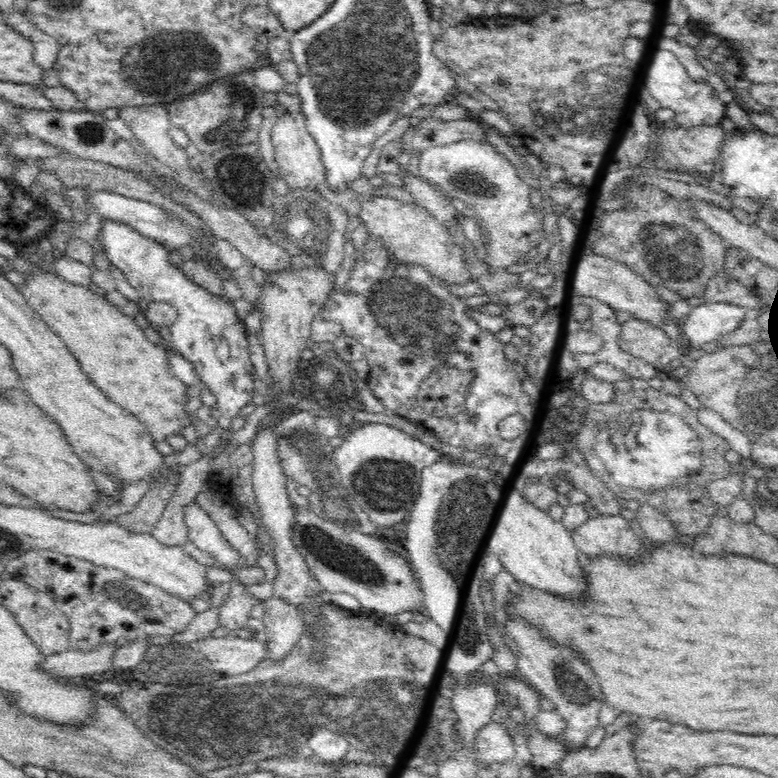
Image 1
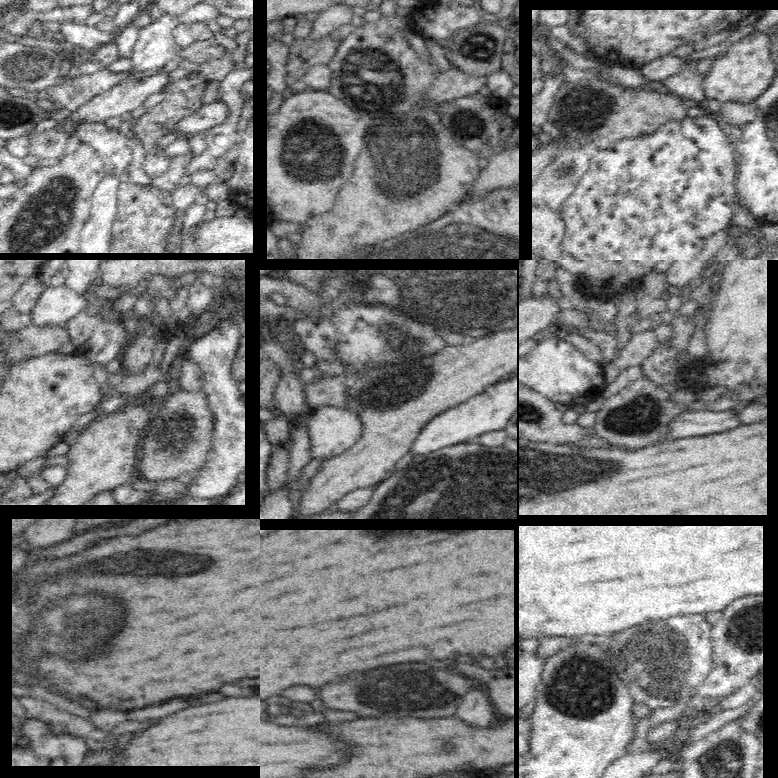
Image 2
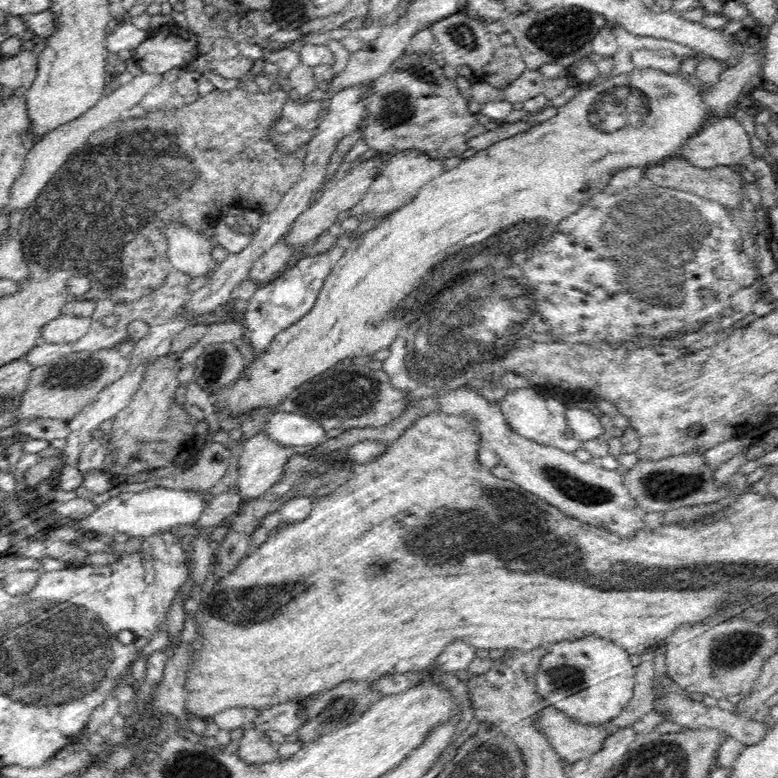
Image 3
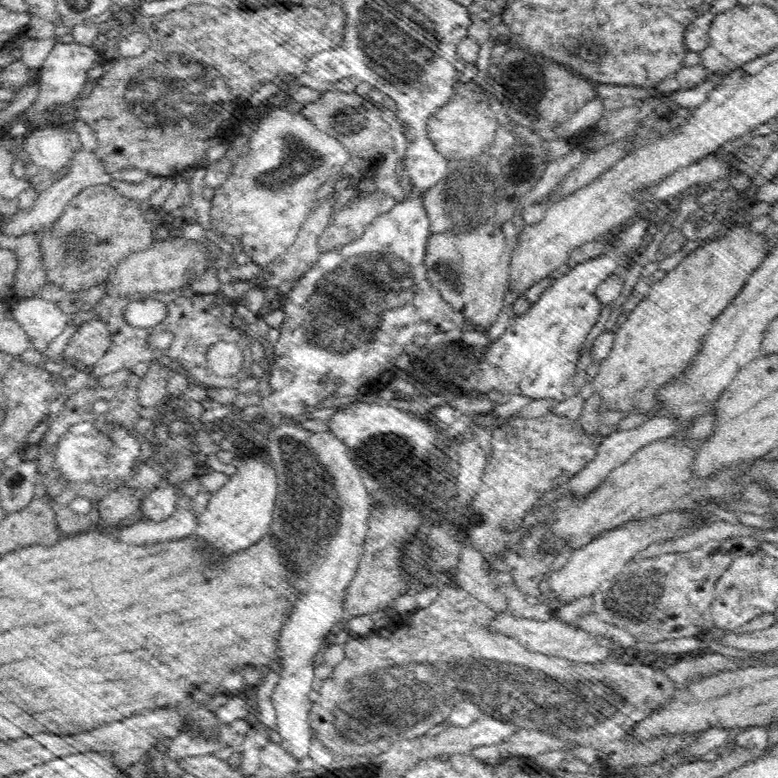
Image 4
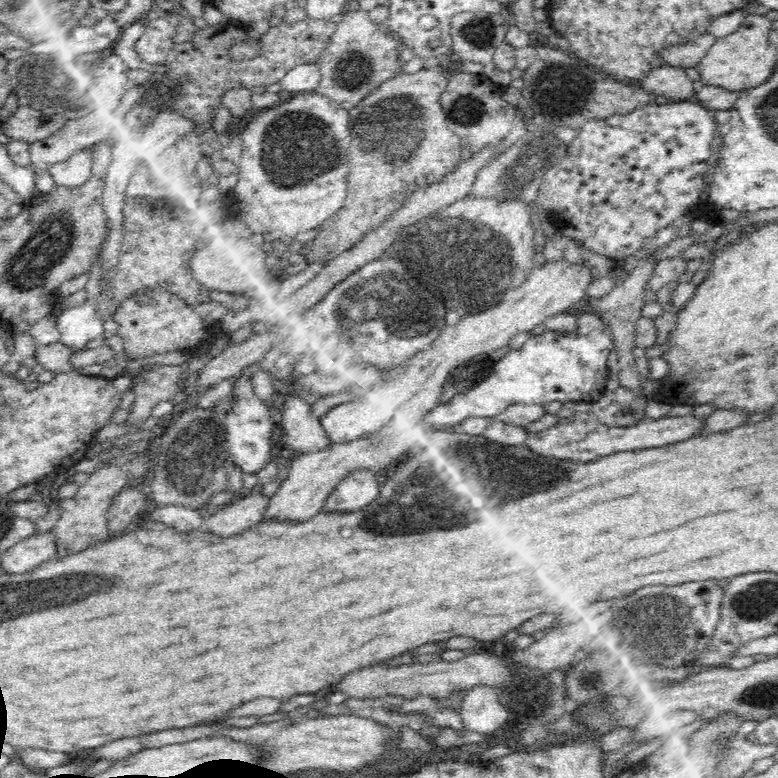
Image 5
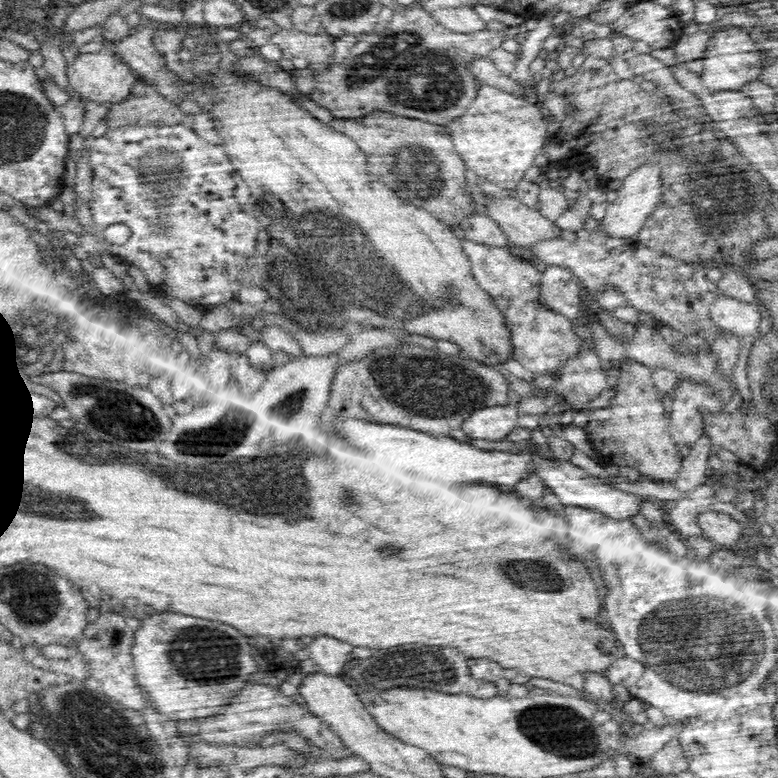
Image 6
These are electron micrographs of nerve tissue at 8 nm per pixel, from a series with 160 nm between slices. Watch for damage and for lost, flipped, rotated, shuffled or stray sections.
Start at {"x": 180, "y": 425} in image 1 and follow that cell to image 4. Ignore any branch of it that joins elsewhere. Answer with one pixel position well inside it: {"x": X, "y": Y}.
{"x": 660, "y": 340}

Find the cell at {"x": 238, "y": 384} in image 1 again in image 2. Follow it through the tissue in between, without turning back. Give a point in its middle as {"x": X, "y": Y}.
{"x": 557, "y": 369}

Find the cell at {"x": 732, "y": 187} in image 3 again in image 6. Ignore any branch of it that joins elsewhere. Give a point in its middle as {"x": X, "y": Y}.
{"x": 143, "y": 107}

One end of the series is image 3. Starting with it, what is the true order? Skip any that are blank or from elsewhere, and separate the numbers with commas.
3, 6, 2, 5, 4, 1

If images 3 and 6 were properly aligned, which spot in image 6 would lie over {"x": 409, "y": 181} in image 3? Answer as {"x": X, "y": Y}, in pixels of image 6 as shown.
{"x": 389, "y": 154}

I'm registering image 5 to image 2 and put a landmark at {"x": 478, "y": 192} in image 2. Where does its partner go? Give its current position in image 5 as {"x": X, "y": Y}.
{"x": 466, "y": 173}

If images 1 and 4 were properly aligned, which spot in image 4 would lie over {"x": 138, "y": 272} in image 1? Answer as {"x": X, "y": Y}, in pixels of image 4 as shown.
{"x": 623, "y": 253}

